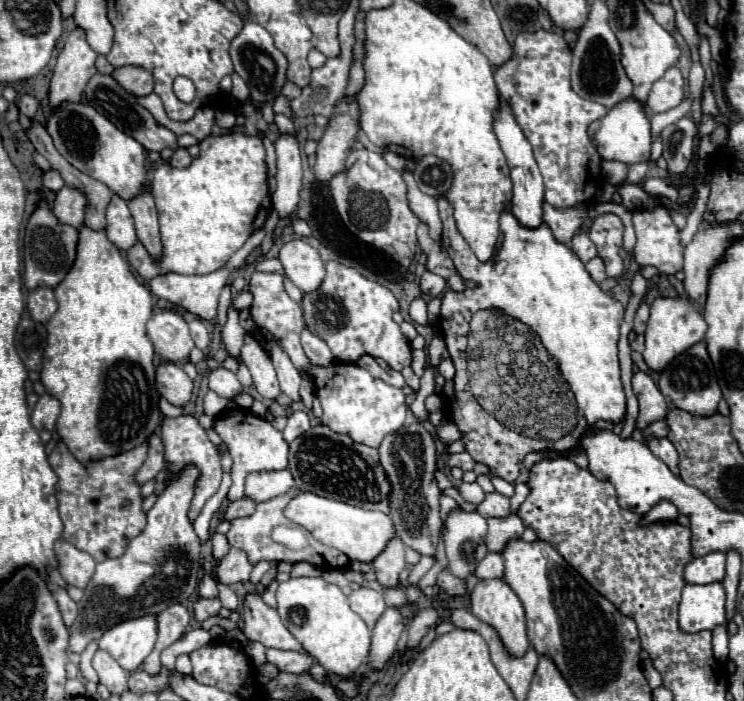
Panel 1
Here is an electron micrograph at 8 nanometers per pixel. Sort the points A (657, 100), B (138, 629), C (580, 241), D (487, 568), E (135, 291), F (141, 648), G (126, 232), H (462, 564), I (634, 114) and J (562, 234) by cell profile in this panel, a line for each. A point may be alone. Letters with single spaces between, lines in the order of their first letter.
A
B F
C
D
E
G
H
I
J

